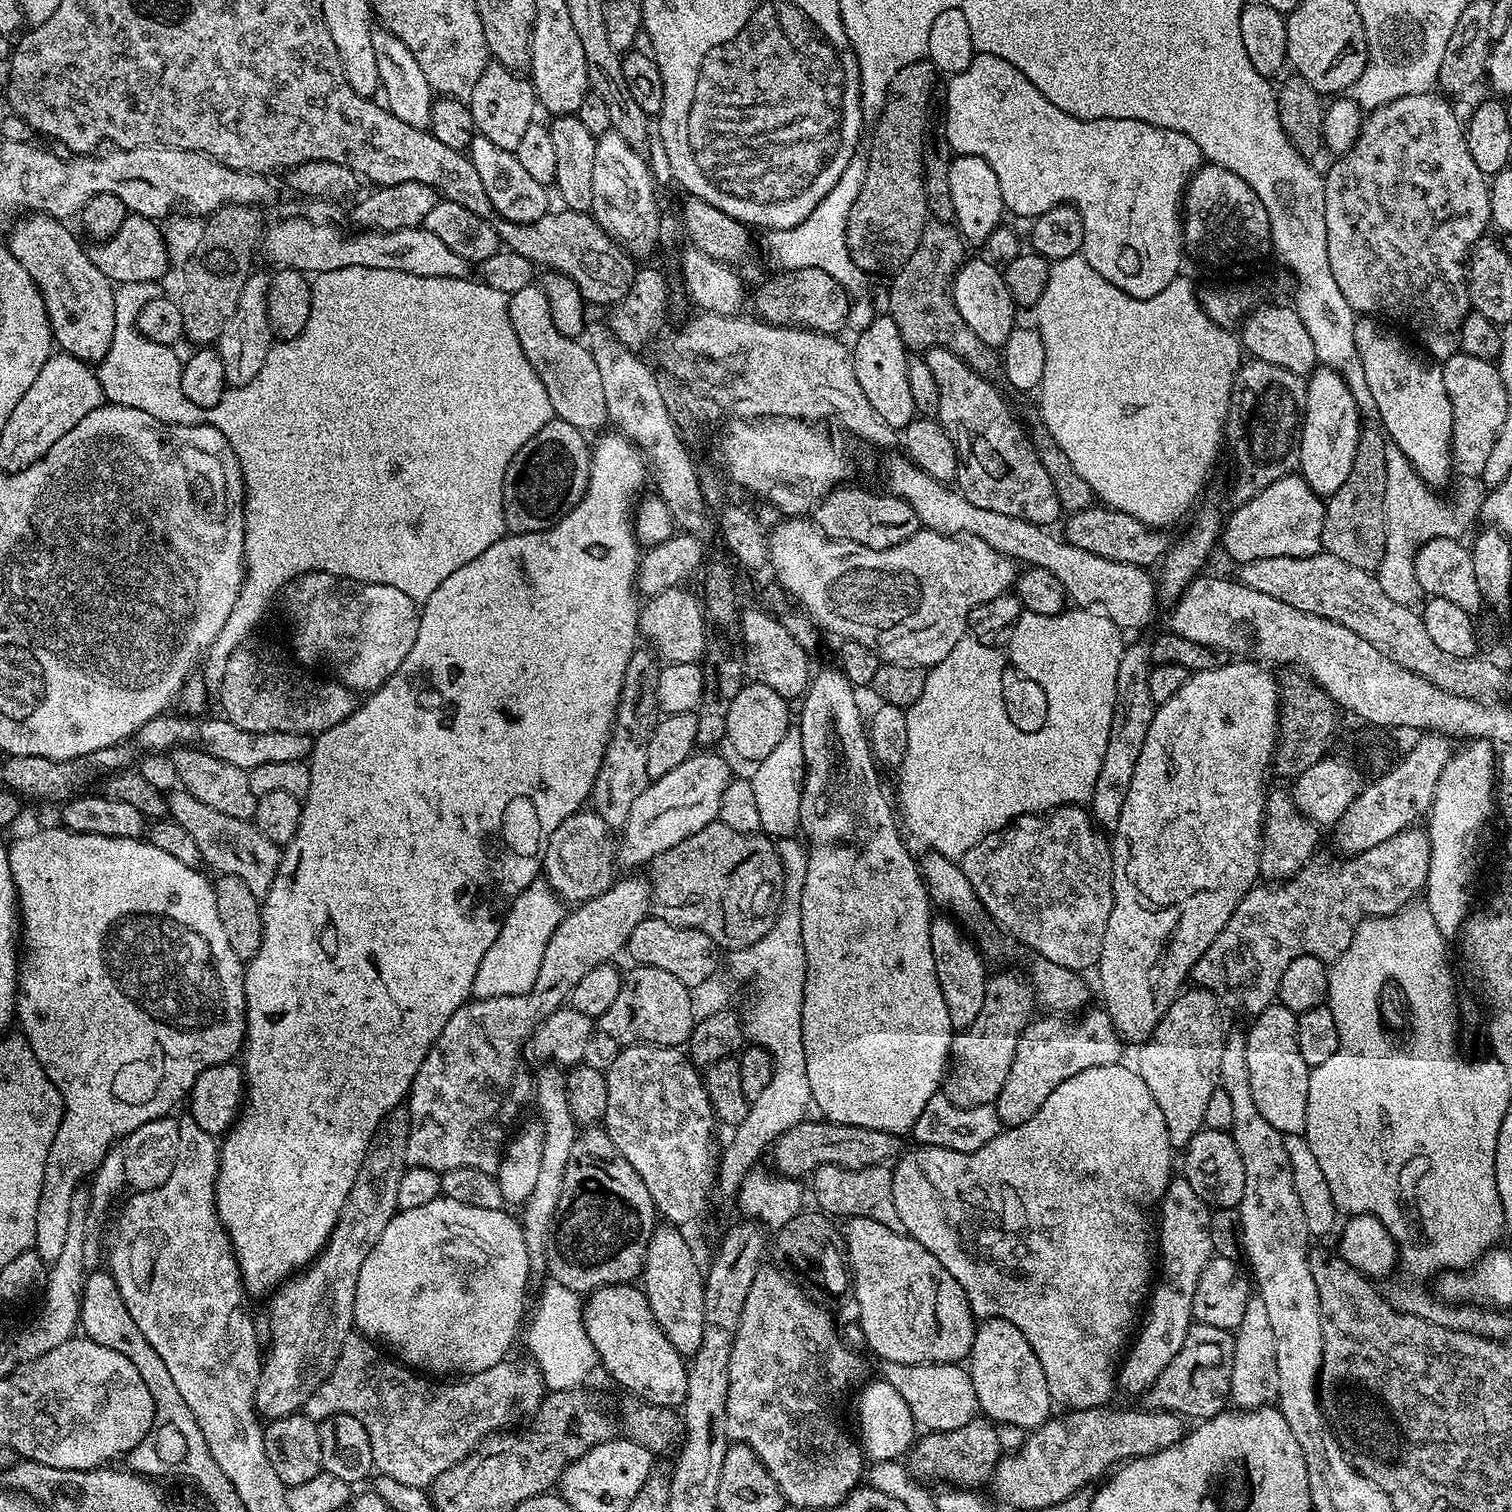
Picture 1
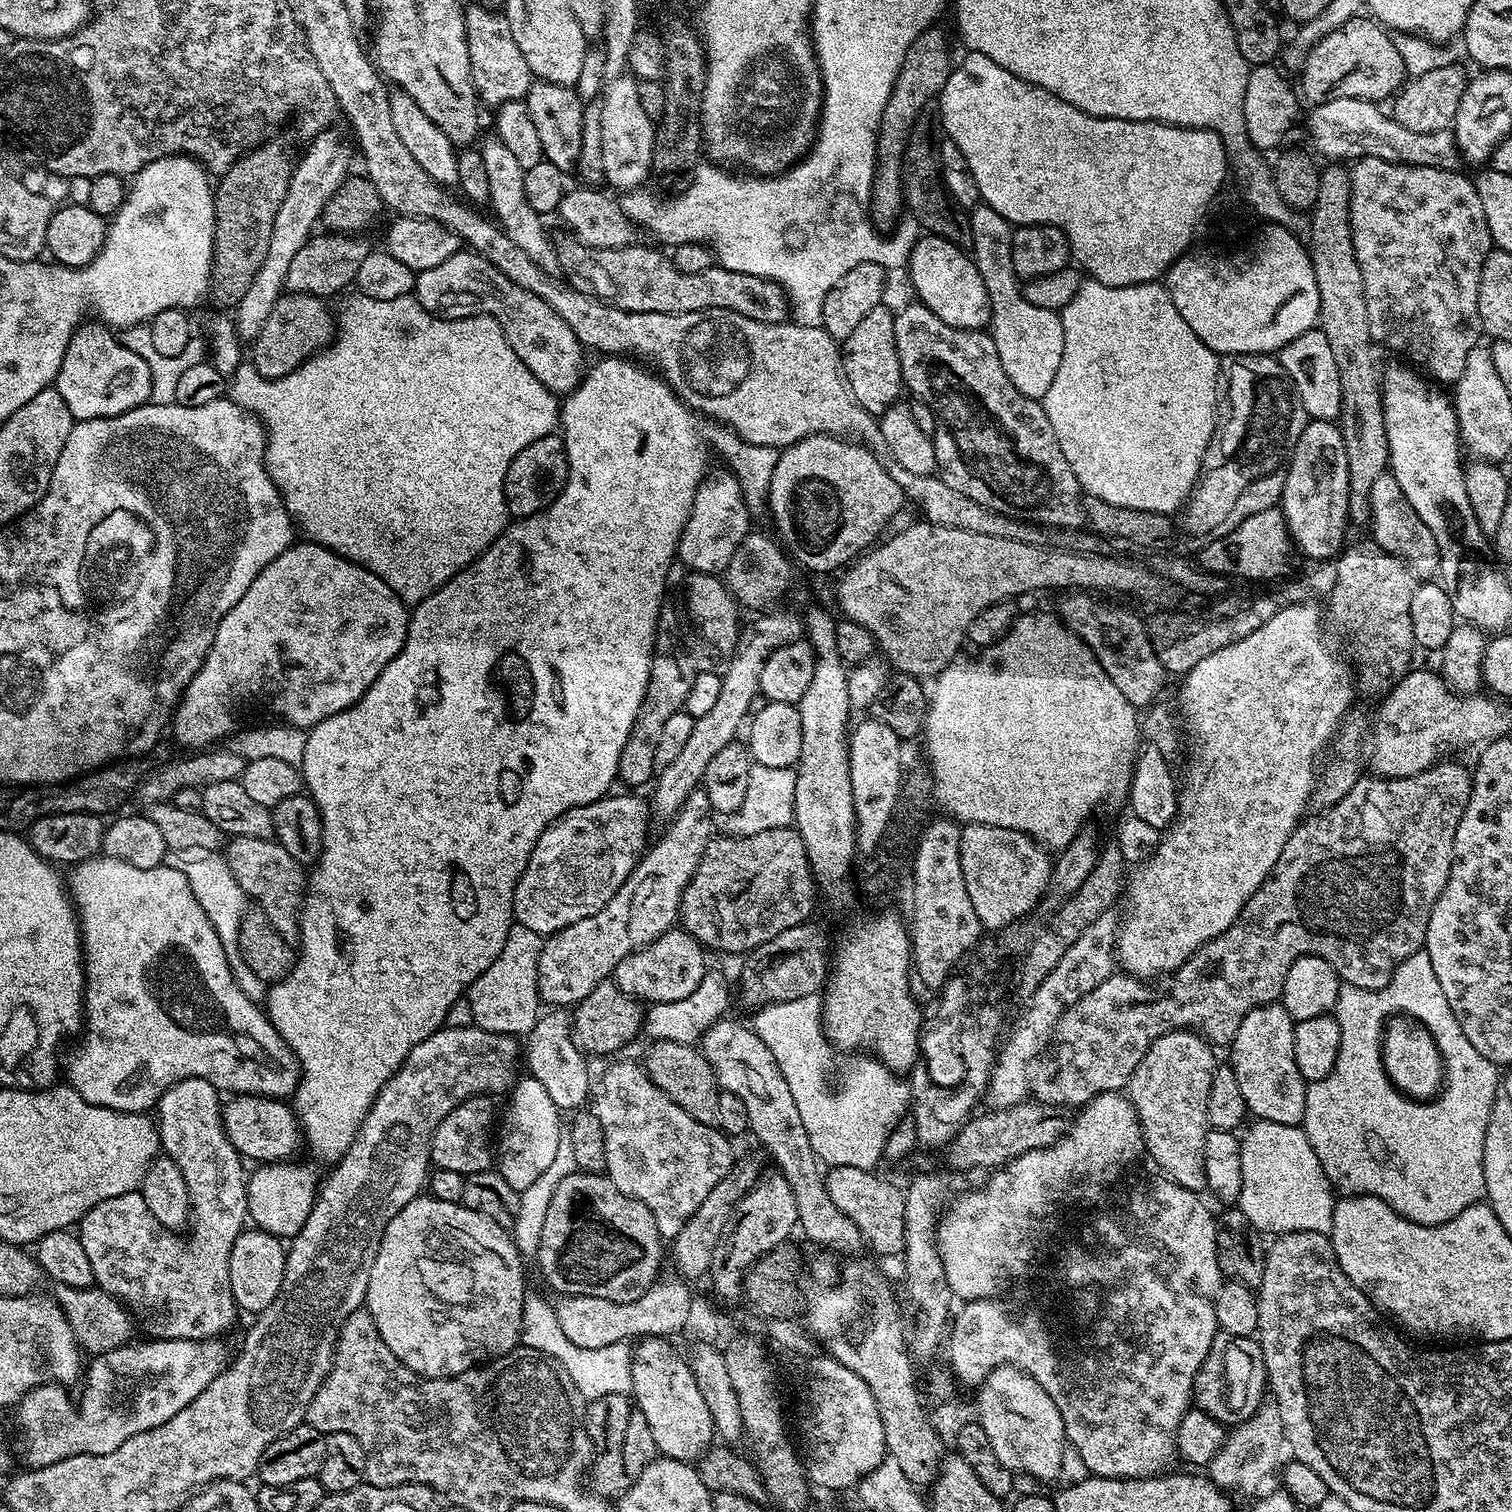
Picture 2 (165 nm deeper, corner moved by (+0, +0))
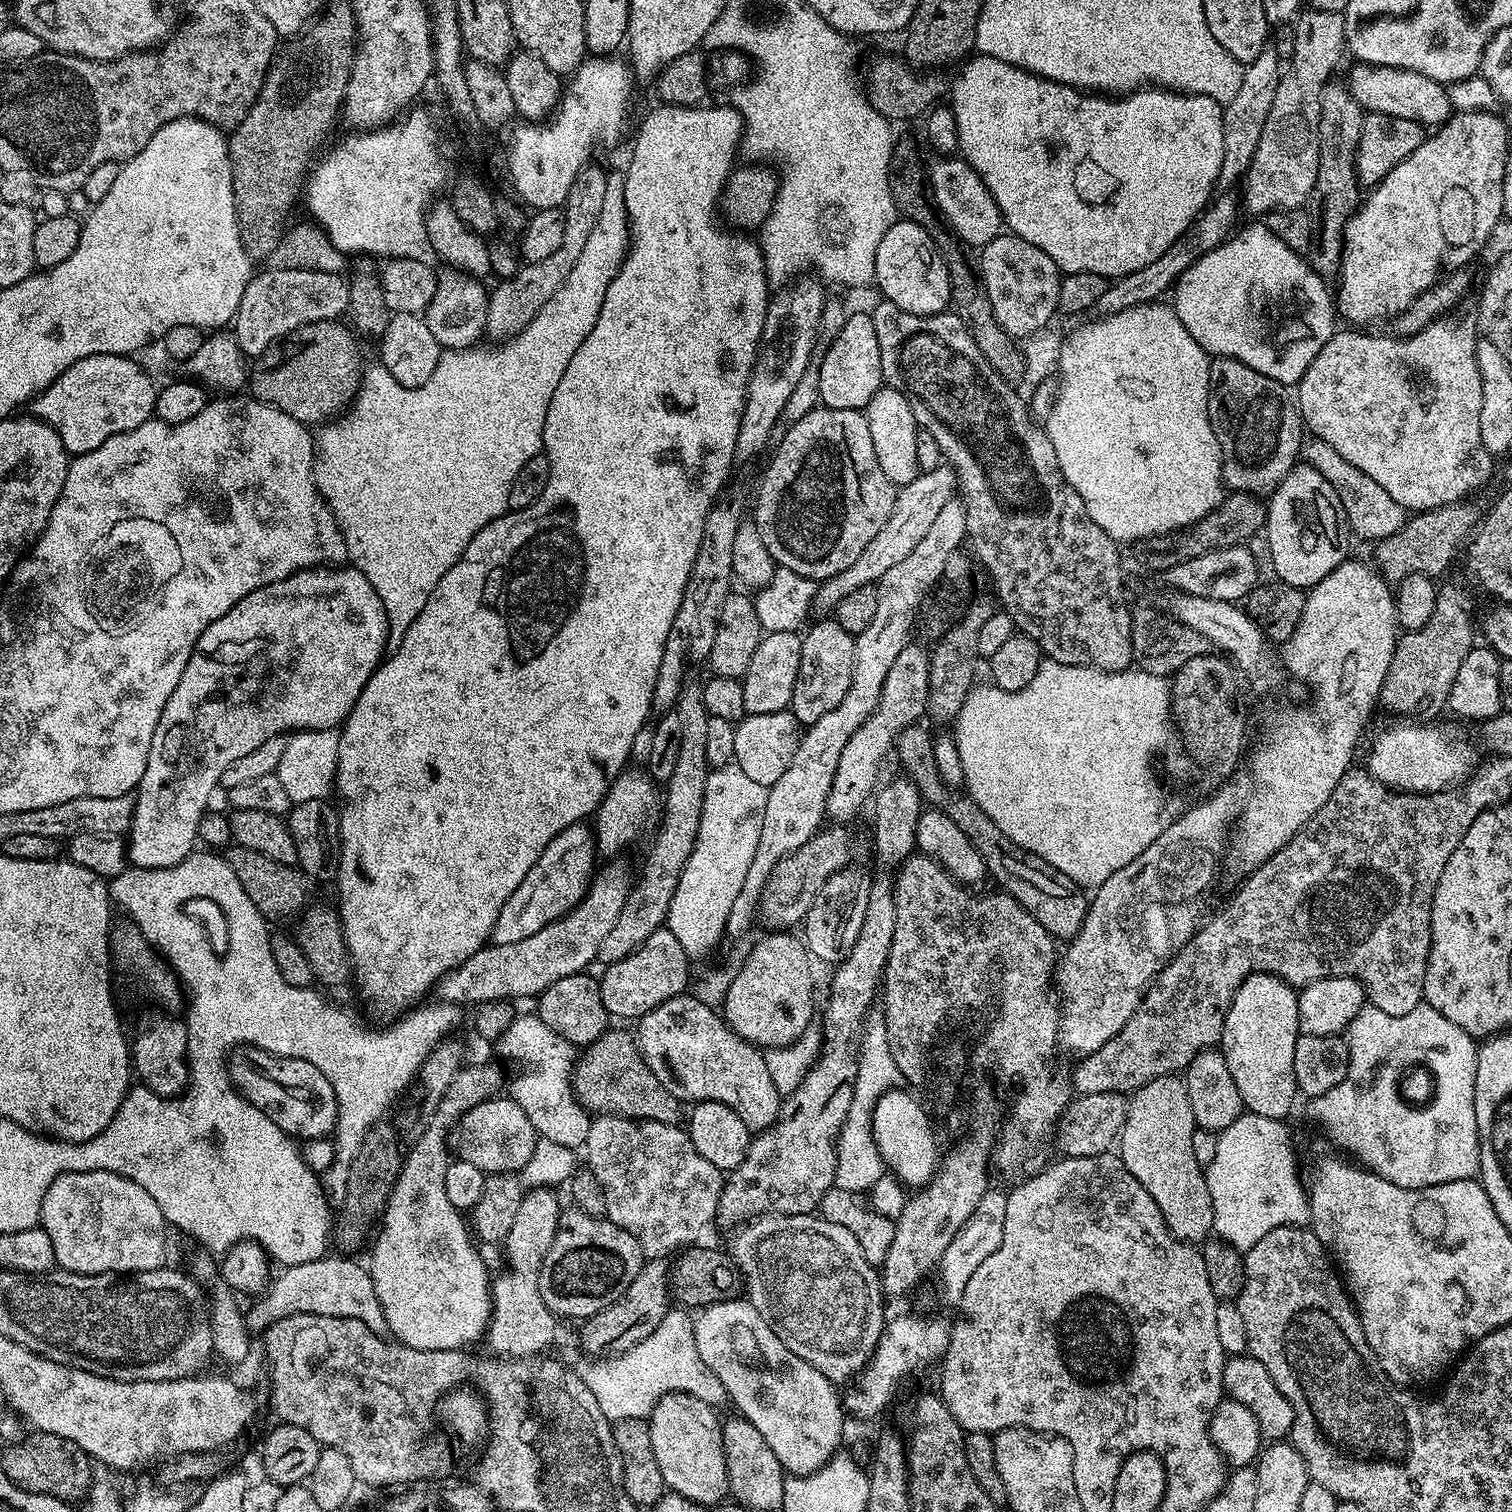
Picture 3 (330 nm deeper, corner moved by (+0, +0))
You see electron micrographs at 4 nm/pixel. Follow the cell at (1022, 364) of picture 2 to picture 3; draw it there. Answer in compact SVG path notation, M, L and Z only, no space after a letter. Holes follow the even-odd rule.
M936 158L932 165L927 165L926 179L933 189L938 190L938 203L944 219L965 245L973 244L976 250L989 244L993 238L1001 235L1002 217L990 190L982 182L967 160L963 158Z

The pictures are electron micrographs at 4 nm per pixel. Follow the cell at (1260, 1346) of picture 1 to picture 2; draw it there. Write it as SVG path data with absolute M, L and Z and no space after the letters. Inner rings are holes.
M1265 1402L1253 1416L1235 1425L1225 1435L1224 1445L1206 1465L1206 1475L1213 1484L1229 1494L1252 1492L1271 1472L1279 1473L1284 1465L1293 1463L1293 1460L1290 1442L1282 1430L1282 1414L1275 1403Z

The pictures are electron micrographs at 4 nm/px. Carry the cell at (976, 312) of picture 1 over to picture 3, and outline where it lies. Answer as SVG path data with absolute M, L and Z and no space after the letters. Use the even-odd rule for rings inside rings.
M903 218L882 234L882 242L878 242L878 254L874 262L876 271L875 287L880 287L880 296L894 306L919 316L933 316L945 311L951 305L951 282L944 255L914 222Z

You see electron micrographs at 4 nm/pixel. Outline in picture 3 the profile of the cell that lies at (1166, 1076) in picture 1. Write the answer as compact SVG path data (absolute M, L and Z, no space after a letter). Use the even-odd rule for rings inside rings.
M1175 1075L1159 1076L1131 1093L1124 1114L1124 1129L1118 1137L1118 1155L1126 1170L1154 1198L1173 1236L1189 1242L1209 1239L1214 1222L1205 1169L1194 1158L1193 1136L1197 1130L1183 1079Z

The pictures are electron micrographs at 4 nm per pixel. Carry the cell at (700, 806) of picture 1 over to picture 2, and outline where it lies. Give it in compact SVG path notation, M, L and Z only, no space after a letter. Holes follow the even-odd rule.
M609 794L604 799L595 800L586 806L571 808L563 812L553 824L546 826L530 854L528 869L524 871L516 887L512 903L515 923L526 926L526 930L539 932L541 937L547 938L568 924L578 922L582 918L590 918L590 914L598 914L598 910L602 910L602 906L606 906L606 902L610 902L610 898L618 894L618 890L626 882L640 857L644 855L649 843L649 801L639 800L636 797L639 795L636 794L628 795L632 796Z

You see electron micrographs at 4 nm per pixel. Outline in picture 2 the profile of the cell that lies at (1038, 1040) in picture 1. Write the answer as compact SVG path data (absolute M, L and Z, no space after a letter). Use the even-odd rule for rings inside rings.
M1437 762L1431 768L1427 768L1425 772L1419 772L1406 778L1365 775L1354 786L1354 790L1350 790L1350 794L1346 794L1346 798L1342 798L1342 802L1330 806L1325 812L1313 815L1313 820L1305 819L1297 824L1296 829L1290 834L1286 846L1282 846L1282 854L1278 854L1278 862L1274 862L1274 866L1268 877L1262 882L1262 886L1258 886L1258 890L1254 890L1250 902L1246 902L1246 906L1242 906L1234 923L1225 932L1218 934L1218 938L1203 944L1181 968L1177 968L1175 972L1163 977L1159 982L1145 982L1127 974L1113 974L1110 978L1106 978L1106 982L1102 982L1097 988L1090 990L1090 994L1086 994L1081 1000L1069 1006L1062 1014L1060 1021L1056 1023L1054 1047L1051 1049L1052 1057L1050 1057L1050 1052L1047 1059L1039 1065L1041 1068L1037 1070L1036 1077L1033 1080L1031 1077L1031 1095L1042 1104L1083 1106L1089 1104L1096 1096L1102 1095L1103 1092L1120 1092L1127 1089L1128 1080L1134 1074L1134 1070L1138 1070L1138 1062L1142 1062L1146 1050L1150 1050L1153 1042L1167 1032L1181 1030L1197 1032L1213 1046L1231 1045L1234 1034L1238 1034L1238 1026L1242 1026L1242 1018L1246 1014L1250 1014L1250 1010L1279 1001L1282 994L1282 982L1286 982L1286 970L1290 970L1290 966L1294 966L1294 962L1303 956L1317 956L1330 962L1330 966L1334 966L1334 970L1344 984L1353 984L1359 988L1369 988L1370 990L1385 988L1392 981L1392 975L1398 970L1398 966L1402 962L1406 962L1406 958L1410 958L1415 952L1423 949L1426 926L1430 922L1430 910L1434 906L1438 894L1442 894L1442 886L1446 886L1446 878L1450 874L1454 834L1458 830L1458 822L1462 822L1462 814L1470 802L1472 772L1464 769L1460 764L1444 763L1448 762Z

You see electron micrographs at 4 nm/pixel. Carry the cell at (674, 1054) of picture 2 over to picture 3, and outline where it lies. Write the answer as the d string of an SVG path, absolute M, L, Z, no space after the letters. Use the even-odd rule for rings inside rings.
M609 1027L595 1042L579 1053L570 1075L570 1087L581 1106L589 1113L608 1113L633 1117L638 1121L656 1120L668 1125L679 1125L682 1102L674 1098L654 1078L650 1066L642 1058L636 1037L627 1027Z

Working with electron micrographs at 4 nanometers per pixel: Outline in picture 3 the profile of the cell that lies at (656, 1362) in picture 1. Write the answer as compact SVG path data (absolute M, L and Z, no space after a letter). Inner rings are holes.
M667 1392L646 1418L650 1430L650 1443L654 1445L654 1462L658 1462L658 1470L662 1470L665 1489L677 1496L684 1496L693 1504L716 1506L729 1495L726 1454L722 1442L722 1420L721 1417L716 1417L716 1412L717 1409L702 1402L702 1398L694 1398L685 1392Z

